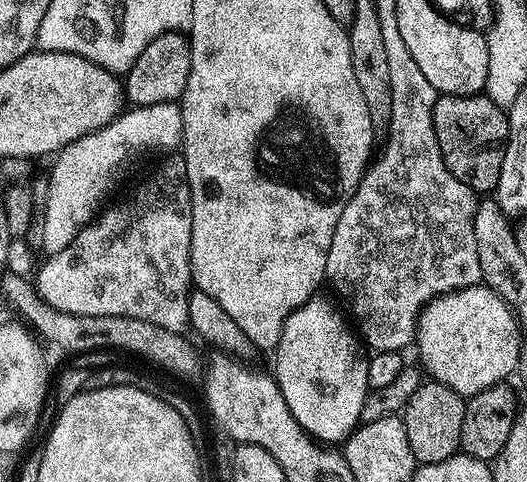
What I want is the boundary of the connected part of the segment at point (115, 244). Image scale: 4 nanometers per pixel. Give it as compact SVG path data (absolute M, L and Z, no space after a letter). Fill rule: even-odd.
M182 154L168 155L171 156L136 189L135 195L100 210L97 218L73 237L71 246L57 256L56 263L59 264L56 267L38 268L39 296L49 301L49 305L74 315L124 315L144 319L170 331L183 333L188 330L191 321L189 301L193 290L191 190Z

